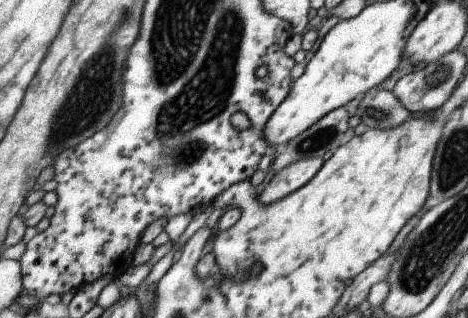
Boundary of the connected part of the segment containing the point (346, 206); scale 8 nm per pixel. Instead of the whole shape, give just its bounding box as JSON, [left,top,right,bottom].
[209,116,444,282]

